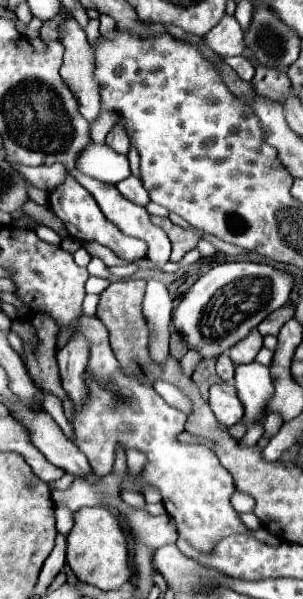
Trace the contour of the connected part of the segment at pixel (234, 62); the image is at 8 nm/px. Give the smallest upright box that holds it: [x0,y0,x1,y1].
[225,56,255,80]

